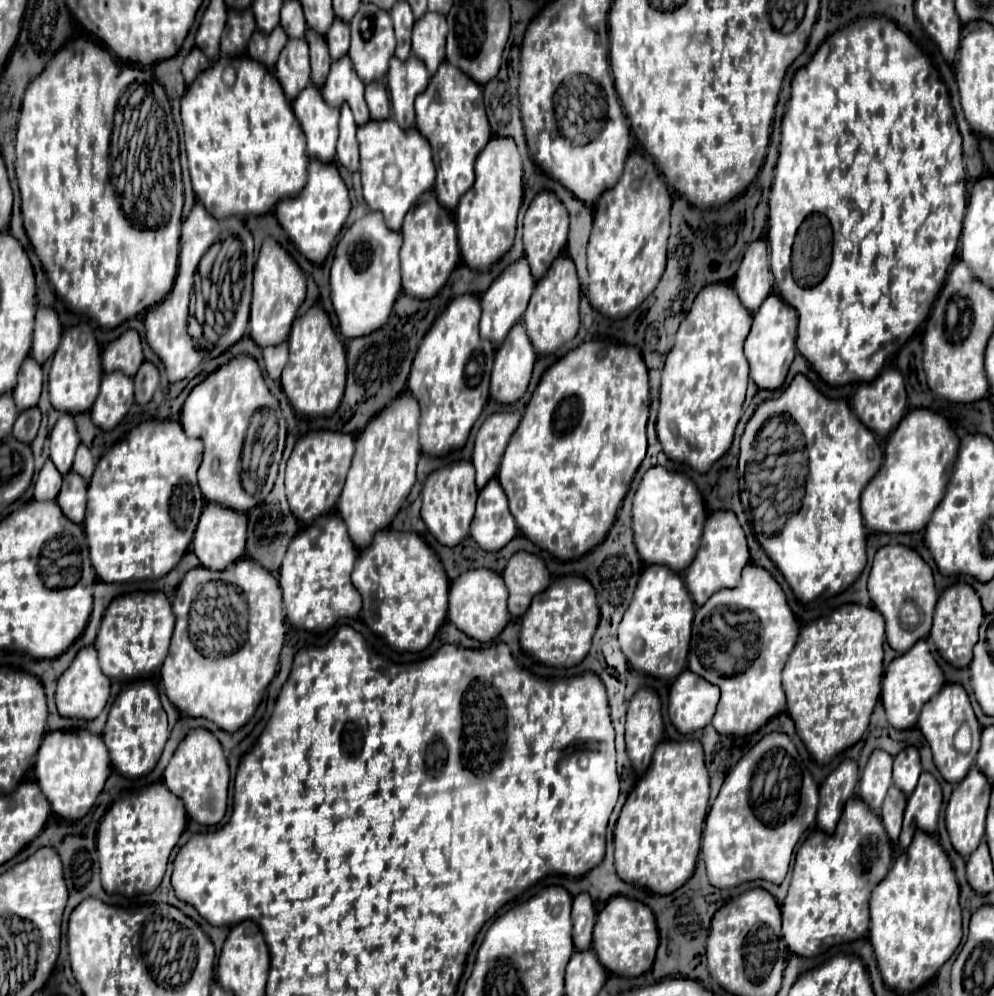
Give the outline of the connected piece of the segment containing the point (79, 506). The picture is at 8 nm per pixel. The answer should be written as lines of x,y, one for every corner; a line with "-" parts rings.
74,470
64,474
64,482
56,502
62,506
62,512
72,522
80,524
84,520
84,510
86,510
86,480

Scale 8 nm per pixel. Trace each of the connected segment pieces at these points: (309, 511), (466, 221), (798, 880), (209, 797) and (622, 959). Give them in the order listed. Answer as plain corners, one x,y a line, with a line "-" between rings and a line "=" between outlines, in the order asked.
314,430
298,438
288,464
286,464
286,494
288,504
294,516
310,524
316,516
328,514
334,510
338,502
338,494
342,492
346,472
350,468
354,456
354,436
332,430
=
492,136
486,148
478,154
476,182
460,198
454,220
458,228
458,244
462,260
474,270
486,270
500,260
514,244
516,216
522,204
522,160
512,138
=
852,796
834,834
820,828
796,852
792,882
782,904
782,938
798,956
822,954
832,944
866,936
870,924
870,894
890,870
892,842
880,816
860,798
=
208,728
190,730
186,738
178,744
176,752
172,754
164,770
164,784
184,800
188,816
208,826
218,824
226,814
228,782
230,782
230,770
222,744
=
622,894
612,896
598,912
592,946
600,962
614,974
638,976
650,970
658,948
658,928
656,928
654,912
640,900
632,900

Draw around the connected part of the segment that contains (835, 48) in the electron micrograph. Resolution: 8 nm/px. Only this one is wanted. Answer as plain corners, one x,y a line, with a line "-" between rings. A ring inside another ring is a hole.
886,16
860,18
858,22
852,22
852,24
844,26
844,28
840,28
838,32
834,32
832,36
828,36
828,38
820,44
820,48
816,50
816,54
812,56
812,60
810,60
804,68
800,68
800,70
794,74
794,78
792,78
792,94
790,94
790,100
788,100
788,110
784,112
784,118
782,118
782,134
780,134
780,136
782,136
782,142
780,142
780,154
778,154
778,162
776,162
776,168
774,168
774,180
772,180
772,190
770,190
770,216
768,216
768,234
766,234
766,236
768,236
768,244
770,244
770,264
772,264
772,272
774,272
774,278
776,278
776,292
784,298
784,302
788,302
790,306
794,306
794,308
798,310
798,318
800,318
798,350
800,350
800,354
816,368
816,372
818,372
828,384
840,386
840,384
848,384
848,382
870,382
870,378
876,378
876,376
880,374
882,366
886,366
886,364
894,358
894,354
902,348
902,344
914,334
914,330
920,326
920,322
928,316
930,306
932,306
932,302
934,302
938,290
942,288
942,282
946,280
948,266
952,264
954,254
956,254
958,236
960,236
960,230
962,230
962,218
964,218
964,212
966,212
966,170
964,170
964,162
962,162
962,136
960,136
960,132
958,132
958,124
956,124
956,118
954,118
954,110
952,110
952,106
950,106
948,88
946,88
946,84
940,80
938,70
932,66
930,56
924,54
924,52
908,38
908,34
906,34
896,22
888,20
-
830,222
832,222
832,226
834,226
834,234
830,234
830,238
826,238
824,242
818,240
814,232
810,232
810,234
806,234
806,232
800,234
800,230
832,230
832,228
830,228
-
793,243
792,274
794,274
794,278
792,278
790,272
790,245
793,245

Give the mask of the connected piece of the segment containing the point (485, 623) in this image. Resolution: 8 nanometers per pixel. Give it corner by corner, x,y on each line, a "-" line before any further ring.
474,568
462,572
452,584
450,584
450,606
448,606
448,620
456,624
458,630
464,634
488,642
496,638
504,626
510,622
510,614
506,610
506,598
508,590
502,580
502,576
490,568

